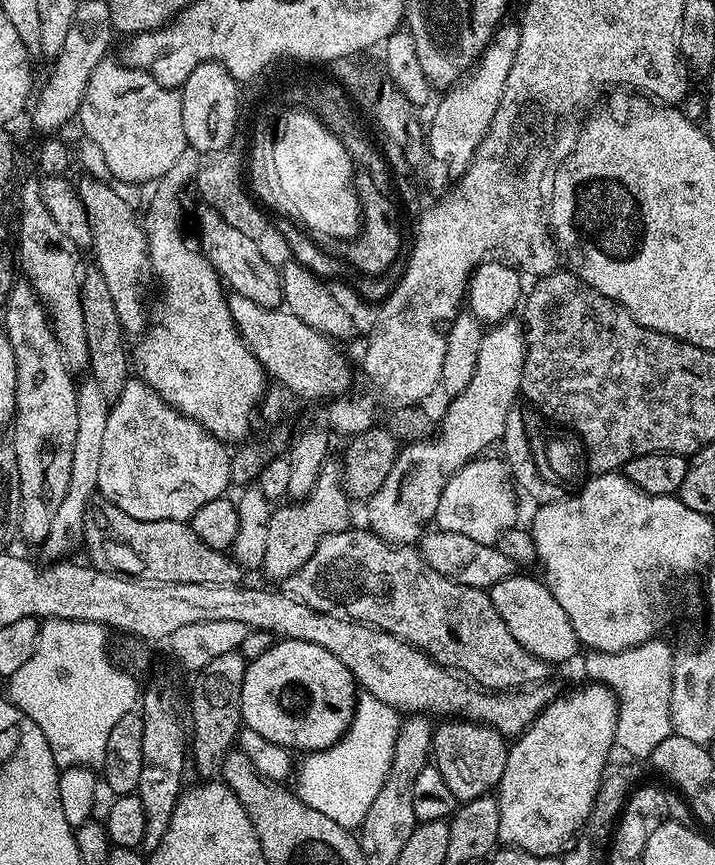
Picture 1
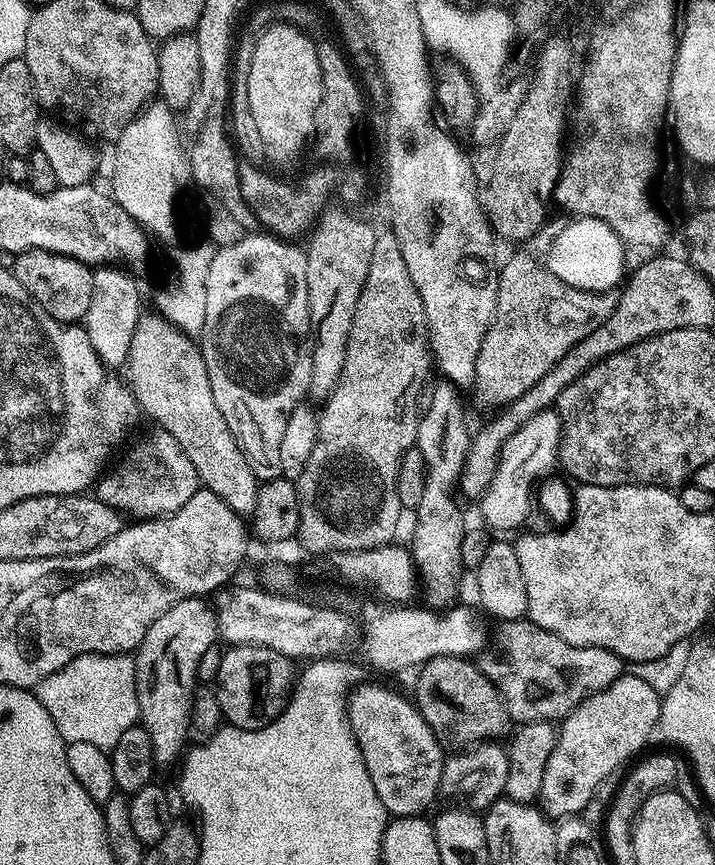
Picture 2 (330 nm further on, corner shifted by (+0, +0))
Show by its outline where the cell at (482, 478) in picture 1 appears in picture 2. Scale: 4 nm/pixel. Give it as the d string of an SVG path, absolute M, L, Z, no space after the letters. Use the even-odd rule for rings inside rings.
M549 410L530 418L530 422L526 422L526 426L522 426L522 430L518 430L518 434L514 434L506 446L502 446L498 470L478 500L480 512L484 515L483 523L489 529L497 528L500 534L506 534L502 532L518 527L527 518L528 511L534 508L534 482L557 471L561 443L560 416L554 410Z

